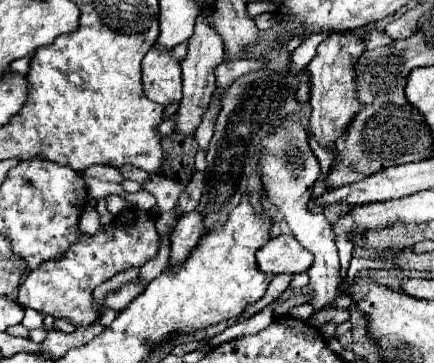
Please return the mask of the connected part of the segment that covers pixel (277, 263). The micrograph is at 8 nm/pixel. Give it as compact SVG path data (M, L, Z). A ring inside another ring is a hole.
M281 234L279 238L271 238L269 244L259 248L257 264L263 268L263 272L271 274L307 272L313 264L313 254L307 252L293 234Z

